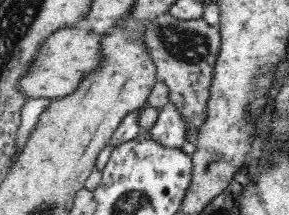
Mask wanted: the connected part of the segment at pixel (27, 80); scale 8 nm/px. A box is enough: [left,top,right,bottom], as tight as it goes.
[16,26,100,100]

